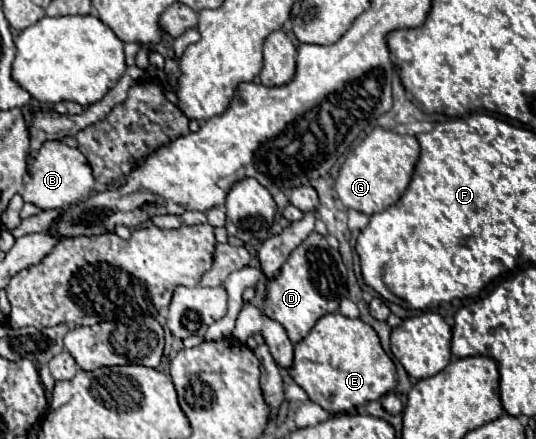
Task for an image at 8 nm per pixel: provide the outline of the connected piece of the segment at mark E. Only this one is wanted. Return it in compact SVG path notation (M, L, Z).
M325 314L323 318L317 320L313 330L307 334L307 338L303 338L303 342L299 342L295 346L295 362L293 362L293 368L289 370L289 374L307 392L309 400L317 402L329 414L339 414L339 410L349 412L353 408L363 406L363 402L379 400L381 396L391 392L397 382L395 364L381 348L377 332L371 326L367 326L365 322L351 320L343 314Z

